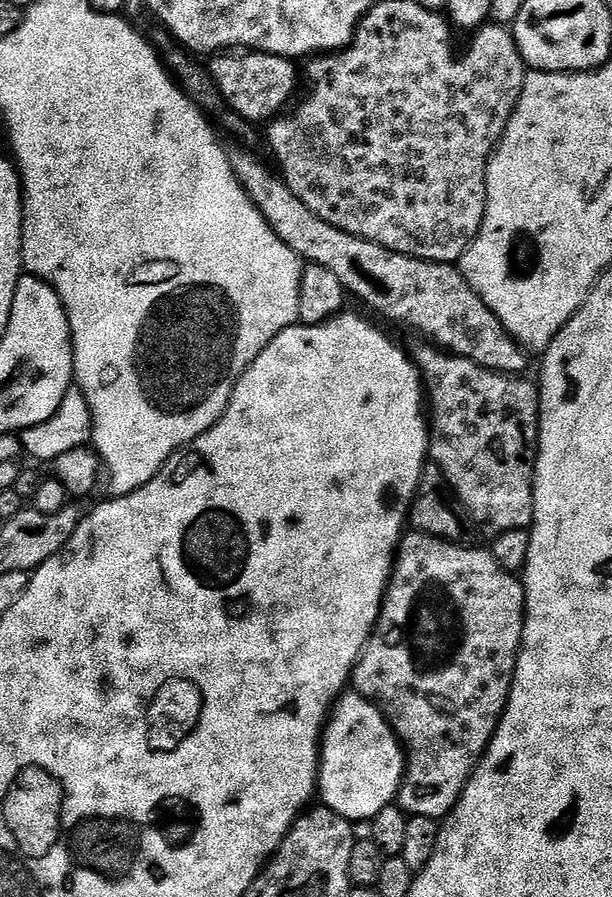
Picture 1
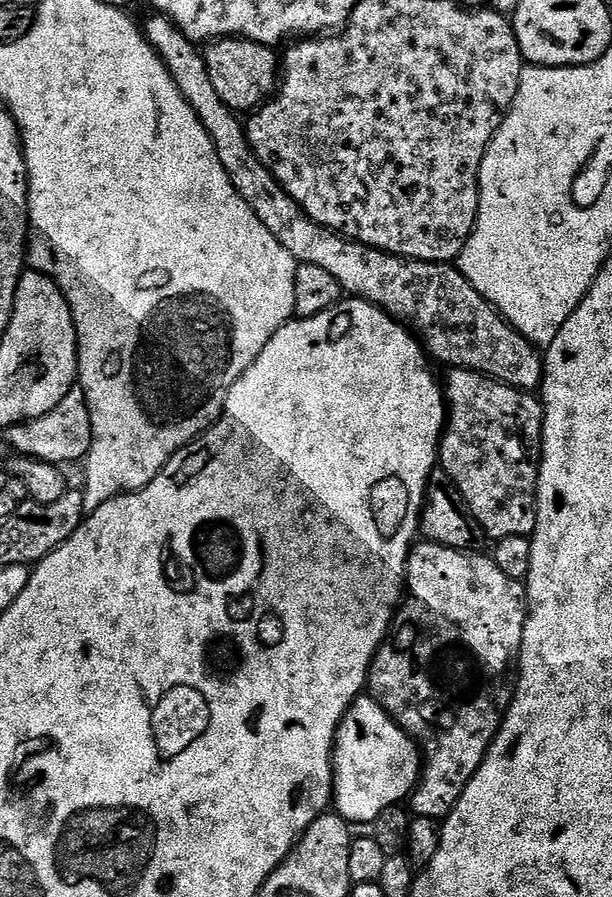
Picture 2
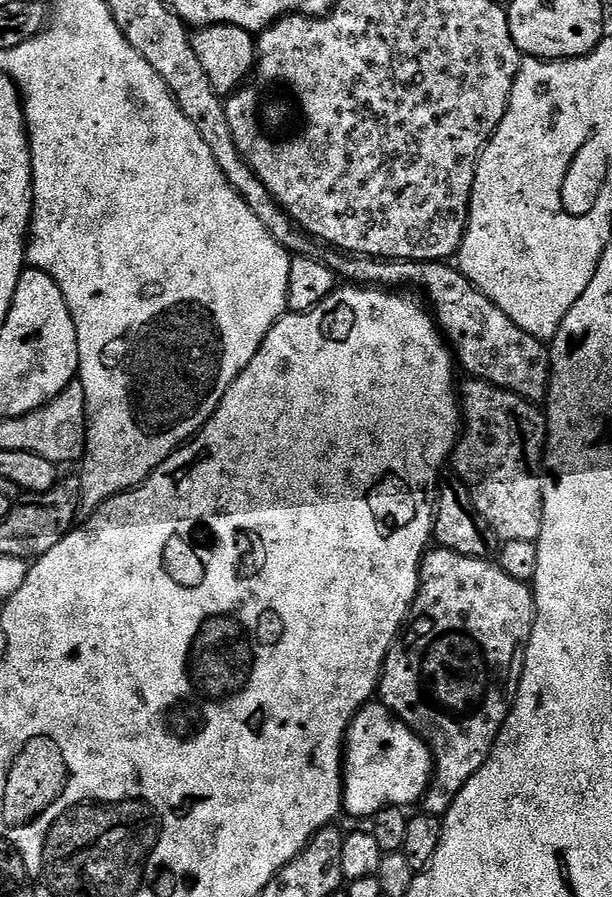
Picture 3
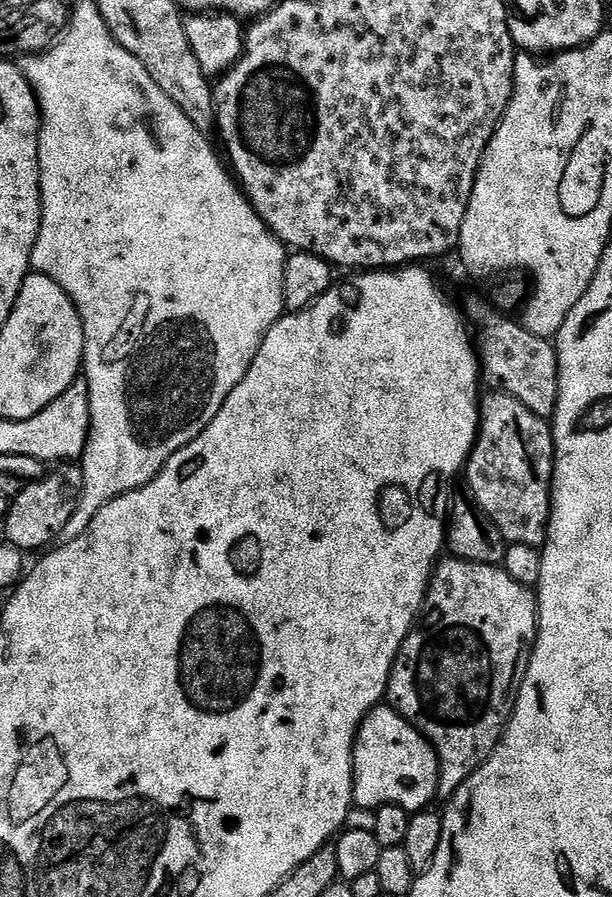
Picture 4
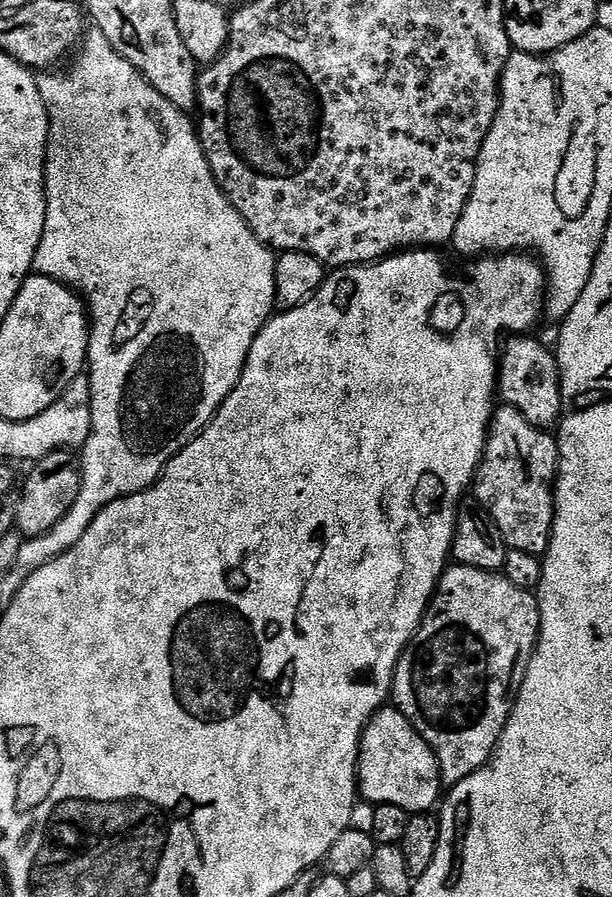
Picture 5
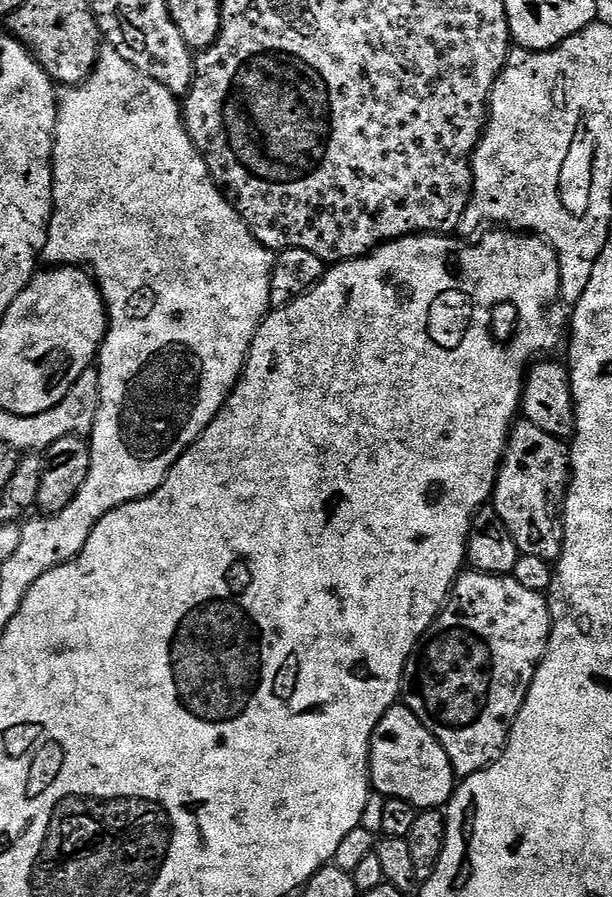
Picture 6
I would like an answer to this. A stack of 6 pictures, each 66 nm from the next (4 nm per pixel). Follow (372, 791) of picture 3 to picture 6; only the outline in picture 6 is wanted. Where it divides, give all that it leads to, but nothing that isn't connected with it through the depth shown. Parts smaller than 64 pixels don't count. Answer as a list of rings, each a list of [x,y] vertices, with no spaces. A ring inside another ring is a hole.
[[[403,702],[386,710],[382,722],[372,731],[368,771],[371,787],[377,788],[381,797],[402,798],[418,810],[440,810],[452,799],[454,773],[446,750]]]

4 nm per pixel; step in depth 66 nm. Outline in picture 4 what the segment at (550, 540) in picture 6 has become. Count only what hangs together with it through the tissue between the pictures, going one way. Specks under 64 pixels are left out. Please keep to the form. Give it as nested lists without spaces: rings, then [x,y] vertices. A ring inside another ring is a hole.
[[[489,391],[480,402],[480,432],[476,445],[468,456],[466,477],[467,491],[471,492],[478,506],[498,526],[508,544],[521,544],[540,548],[548,538],[548,520],[552,516],[552,461],[556,459],[556,447],[551,423],[545,417],[534,414],[505,392]]]

